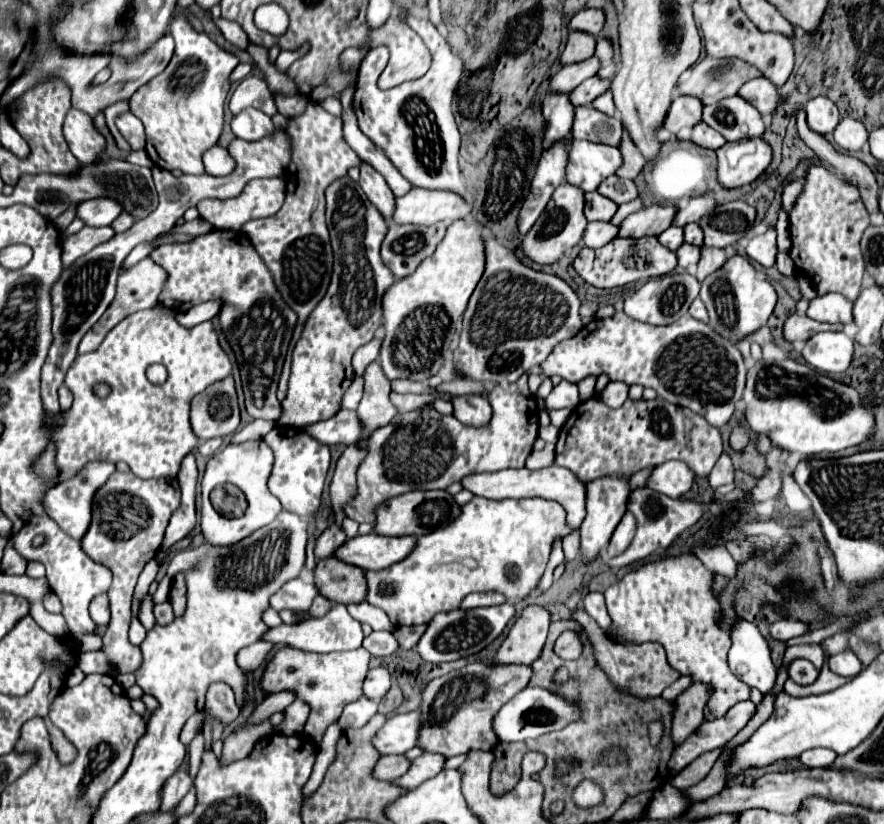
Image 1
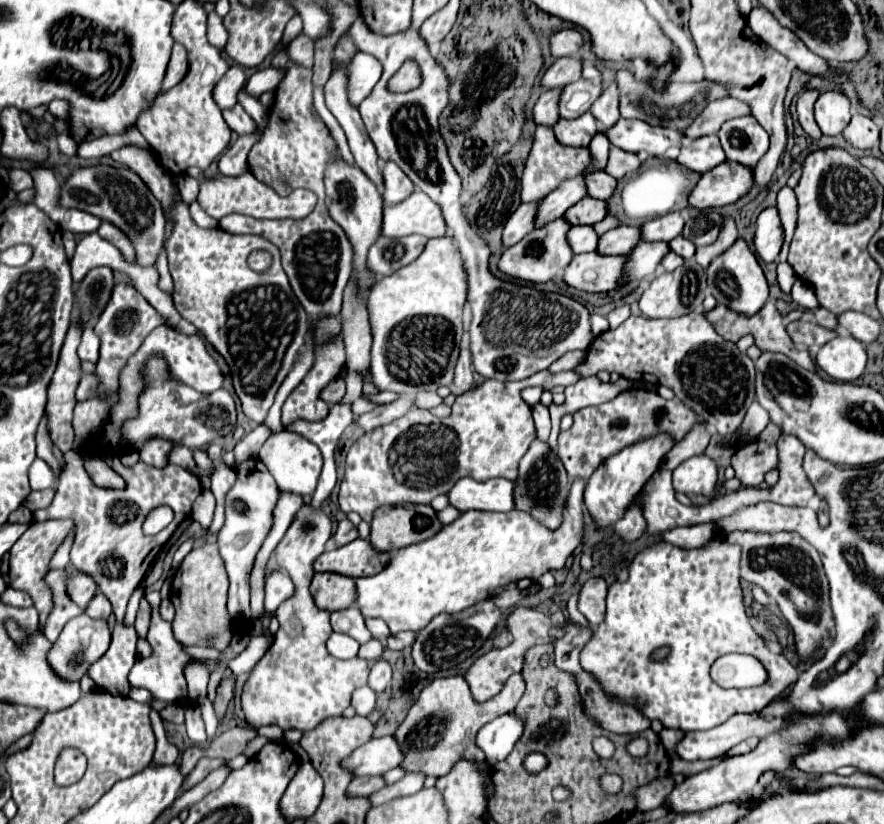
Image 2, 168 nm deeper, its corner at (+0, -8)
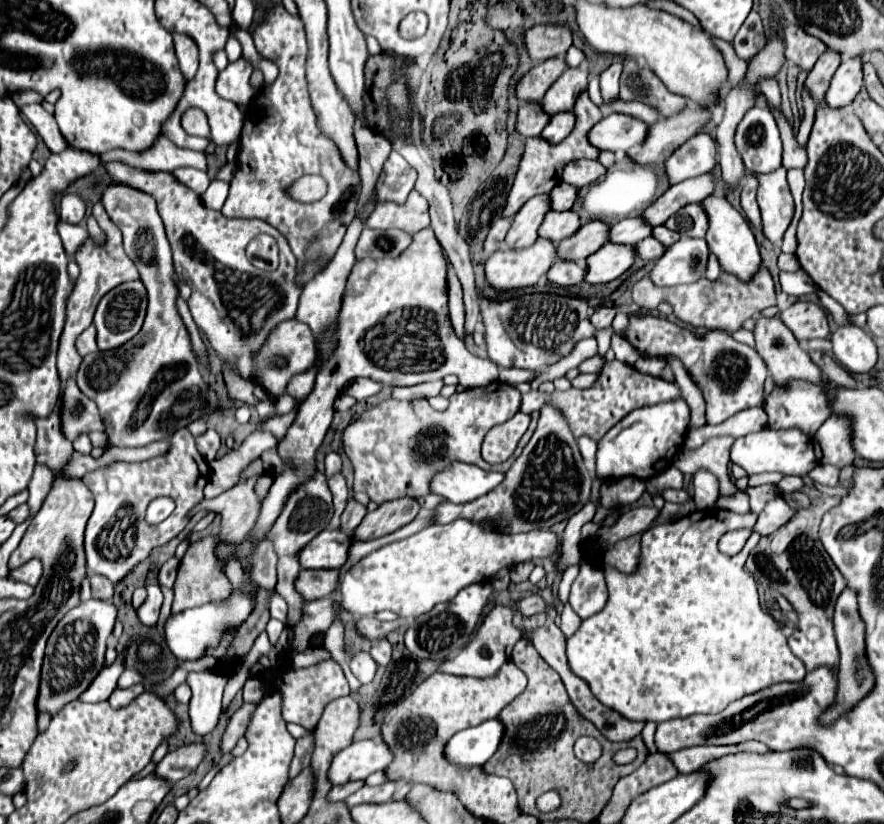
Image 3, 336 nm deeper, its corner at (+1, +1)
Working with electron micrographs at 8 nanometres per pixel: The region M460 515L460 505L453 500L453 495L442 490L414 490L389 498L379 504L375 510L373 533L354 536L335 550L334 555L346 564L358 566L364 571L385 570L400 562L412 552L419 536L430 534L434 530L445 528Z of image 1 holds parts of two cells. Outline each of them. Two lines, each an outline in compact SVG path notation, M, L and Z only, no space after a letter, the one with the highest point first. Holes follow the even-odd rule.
M445 489L414 490L389 498L377 506L373 533L380 536L410 536L417 539L434 530L445 528L449 523L454 522L457 515L460 515L460 505L454 502L453 495L445 492Z
M369 533L346 539L333 556L364 571L385 570L404 560L412 552L415 542L415 537L410 536L380 536Z

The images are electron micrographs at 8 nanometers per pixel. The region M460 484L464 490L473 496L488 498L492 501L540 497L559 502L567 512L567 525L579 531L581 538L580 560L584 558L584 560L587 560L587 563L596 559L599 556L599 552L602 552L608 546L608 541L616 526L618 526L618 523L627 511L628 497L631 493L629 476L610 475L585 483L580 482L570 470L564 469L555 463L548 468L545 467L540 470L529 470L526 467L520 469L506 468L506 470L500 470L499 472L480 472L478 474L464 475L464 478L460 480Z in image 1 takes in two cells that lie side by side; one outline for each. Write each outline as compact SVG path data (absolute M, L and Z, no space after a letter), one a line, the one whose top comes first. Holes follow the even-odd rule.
M555 463L548 468L529 470L528 468L506 468L499 472L480 472L464 475L460 484L462 488L475 497L488 498L492 501L507 501L507 499L546 498L559 502L567 512L567 525L577 530L586 516L587 483L580 482L573 472Z
M610 475L596 478L587 483L586 516L580 527L577 528L581 538L580 560L584 558L587 563L599 556L610 540L616 526L627 511L628 497L631 493L630 477Z

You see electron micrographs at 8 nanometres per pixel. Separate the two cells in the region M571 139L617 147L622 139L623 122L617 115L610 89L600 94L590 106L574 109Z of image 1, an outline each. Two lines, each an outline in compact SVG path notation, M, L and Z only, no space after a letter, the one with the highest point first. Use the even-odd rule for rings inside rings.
M610 89L604 91L604 94L600 94L591 105L593 108L596 108L596 110L607 114L607 116L617 115L616 105L614 104L613 94Z
M592 105L574 109L571 139L617 147L622 139L623 122L619 115L607 116Z

